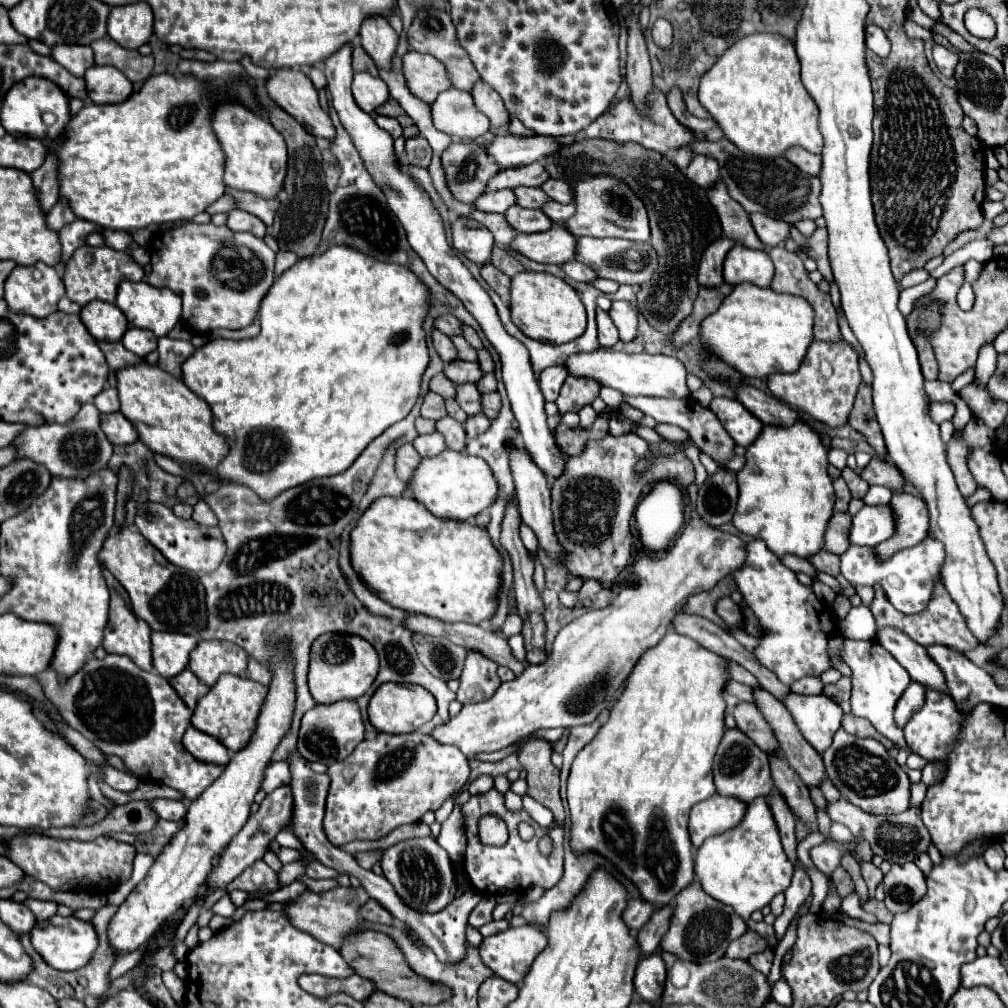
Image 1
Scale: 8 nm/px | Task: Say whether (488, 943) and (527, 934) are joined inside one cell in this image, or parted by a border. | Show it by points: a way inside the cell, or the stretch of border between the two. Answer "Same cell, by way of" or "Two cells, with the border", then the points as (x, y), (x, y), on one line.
Same cell, by way of (489, 942), (523, 946)

